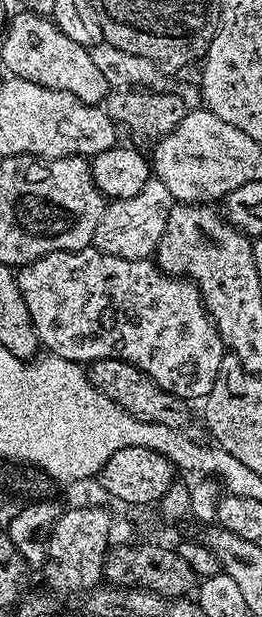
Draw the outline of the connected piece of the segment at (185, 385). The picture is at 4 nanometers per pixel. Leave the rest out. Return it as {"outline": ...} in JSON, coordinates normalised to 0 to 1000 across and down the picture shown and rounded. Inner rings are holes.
{"outline":[[[328,402],[321,405],[214,405],[179,415],[164,415],[130,425],[107,425],[99,431],[76,433],[61,439],[65,459],[80,468],[88,486],[126,514],[126,527],[149,540],[160,556],[191,561],[198,572],[225,580],[248,580],[263,587],[298,590],[351,590],[385,580],[466,580],[477,587],[496,587],[504,593],[523,593],[565,613],[592,614],[595,619],[637,635],[653,635],[672,645],[725,648],[752,645],[775,648],[805,635],[805,629],[828,614],[828,605],[847,596],[866,580],[866,567],[844,553],[828,530],[813,527],[809,515],[782,502],[782,493],[767,486],[767,476],[733,457],[698,451],[664,451],[653,444],[630,444],[599,433],[584,421],[511,421],[500,418],[458,418],[401,412],[366,402]]]}

